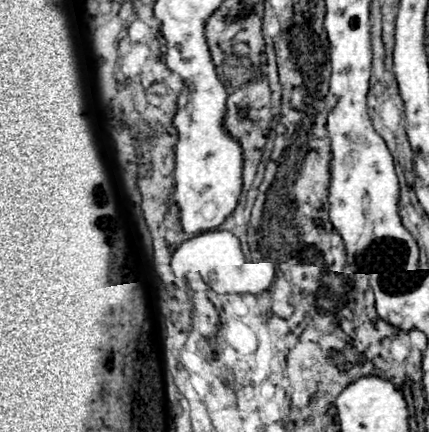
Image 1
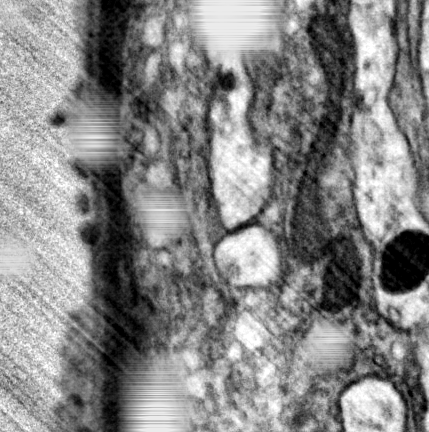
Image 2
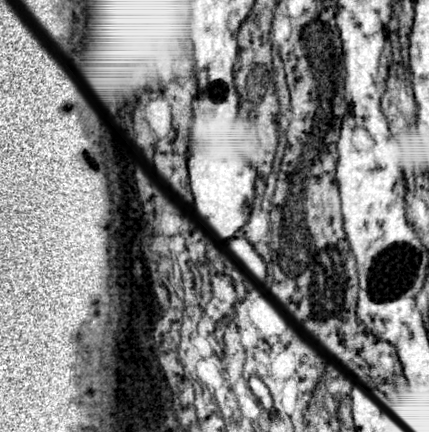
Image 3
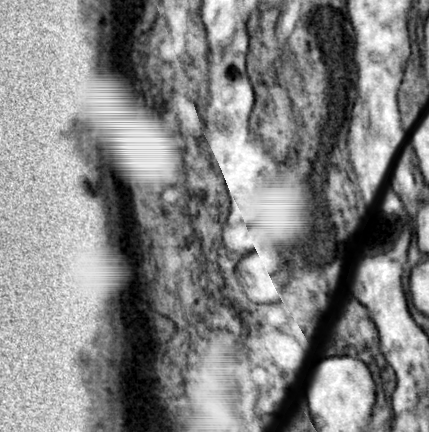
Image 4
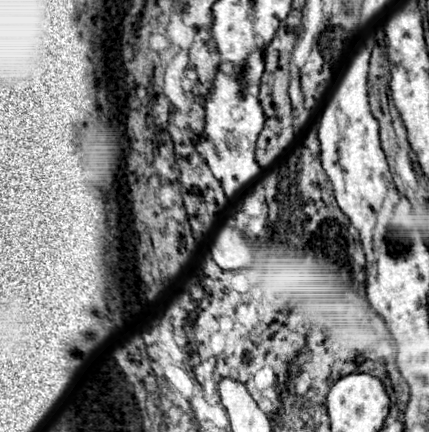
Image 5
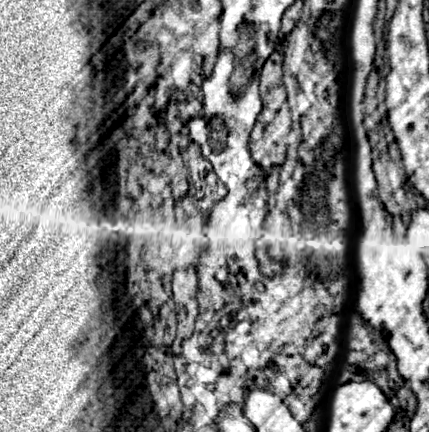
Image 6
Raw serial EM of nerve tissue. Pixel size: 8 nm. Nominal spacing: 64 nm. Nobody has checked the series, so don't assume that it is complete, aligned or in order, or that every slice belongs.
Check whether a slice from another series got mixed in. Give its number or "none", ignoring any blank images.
none

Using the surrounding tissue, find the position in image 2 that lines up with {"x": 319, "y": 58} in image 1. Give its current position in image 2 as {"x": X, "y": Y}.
{"x": 343, "y": 54}

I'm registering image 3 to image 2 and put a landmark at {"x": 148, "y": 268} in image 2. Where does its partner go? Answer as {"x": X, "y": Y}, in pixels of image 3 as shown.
{"x": 164, "y": 254}

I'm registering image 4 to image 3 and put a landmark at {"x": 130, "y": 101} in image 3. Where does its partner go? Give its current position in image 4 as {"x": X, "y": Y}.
{"x": 158, "y": 104}

